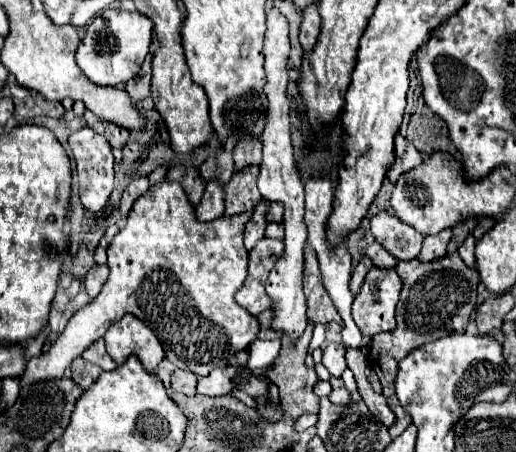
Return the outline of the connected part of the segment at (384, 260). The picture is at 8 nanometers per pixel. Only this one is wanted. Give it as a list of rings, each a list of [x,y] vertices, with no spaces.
[[[373,242],[373,244],[367,248],[367,256],[371,258],[371,262],[373,262],[377,268],[395,268],[395,264],[397,264],[397,258],[393,258],[385,248],[377,246],[377,242]]]

